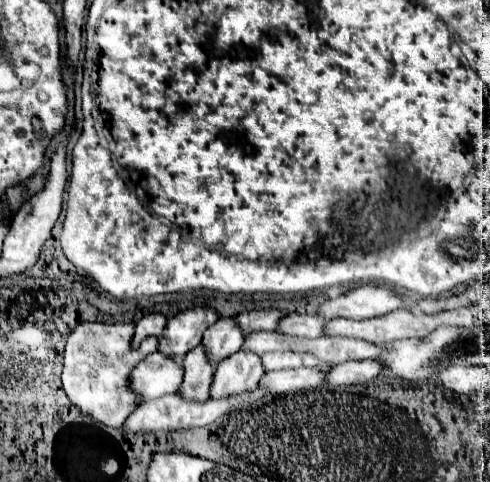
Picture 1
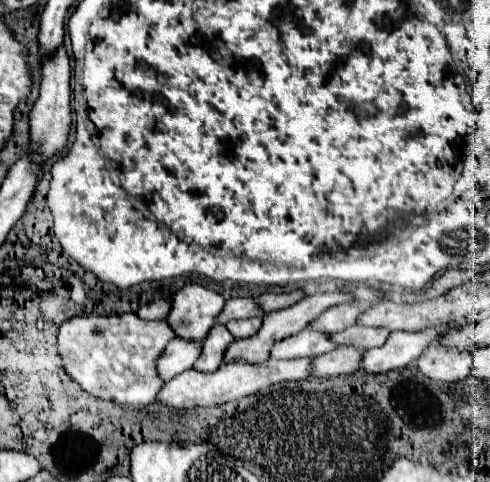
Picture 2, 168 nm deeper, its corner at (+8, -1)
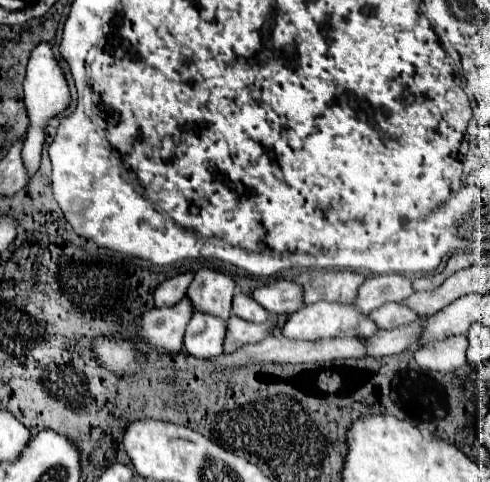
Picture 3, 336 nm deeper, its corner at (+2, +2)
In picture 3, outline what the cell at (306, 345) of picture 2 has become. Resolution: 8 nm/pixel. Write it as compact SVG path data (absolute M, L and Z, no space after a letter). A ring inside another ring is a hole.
M316 302L304 306L302 310L286 318L286 324L282 328L282 334L286 338L298 338L298 340L322 340L322 338L342 338L342 336L370 338L374 336L374 332L378 332L378 326L374 326L374 320L370 320L368 314L358 312L354 304L342 304L342 302Z

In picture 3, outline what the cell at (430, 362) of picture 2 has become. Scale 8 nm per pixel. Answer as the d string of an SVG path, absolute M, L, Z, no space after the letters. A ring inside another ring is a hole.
M450 336L446 340L434 340L430 344L422 344L414 354L414 360L426 368L436 372L452 372L466 362L466 336Z

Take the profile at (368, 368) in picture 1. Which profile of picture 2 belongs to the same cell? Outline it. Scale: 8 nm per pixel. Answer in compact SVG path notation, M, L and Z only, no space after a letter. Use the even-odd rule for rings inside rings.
M430 327L418 333L406 333L406 331L394 331L386 339L384 347L368 349L364 351L364 359L360 363L360 371L368 373L388 373L394 369L402 369L412 359L420 357L422 351L440 337L444 327Z

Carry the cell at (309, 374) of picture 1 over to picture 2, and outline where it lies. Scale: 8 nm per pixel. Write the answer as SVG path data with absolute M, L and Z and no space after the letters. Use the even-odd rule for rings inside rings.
M336 347L330 353L324 353L316 359L312 359L312 371L310 377L336 377L354 373L360 365L362 351L354 347Z

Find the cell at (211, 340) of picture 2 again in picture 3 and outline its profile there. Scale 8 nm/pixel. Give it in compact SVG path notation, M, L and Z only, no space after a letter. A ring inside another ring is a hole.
M230 316L224 352L230 354L230 352L234 352L246 344L256 344L256 342L264 340L266 336L274 334L274 330L276 330L276 316L270 316L262 324L250 324L248 320L242 320L238 316Z

